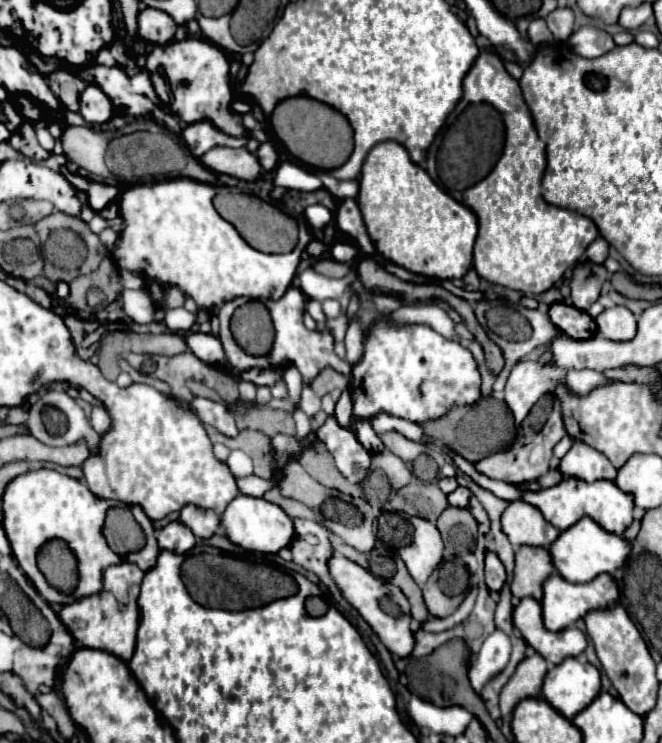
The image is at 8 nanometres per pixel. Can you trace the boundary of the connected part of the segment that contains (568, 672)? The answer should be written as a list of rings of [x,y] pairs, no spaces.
[[[567,658],[553,666],[543,682],[545,700],[567,720],[573,720],[601,692],[601,674],[593,664]]]

